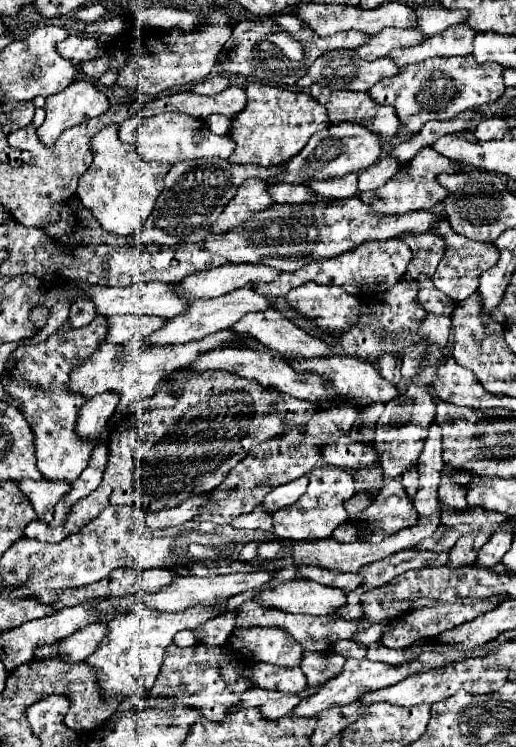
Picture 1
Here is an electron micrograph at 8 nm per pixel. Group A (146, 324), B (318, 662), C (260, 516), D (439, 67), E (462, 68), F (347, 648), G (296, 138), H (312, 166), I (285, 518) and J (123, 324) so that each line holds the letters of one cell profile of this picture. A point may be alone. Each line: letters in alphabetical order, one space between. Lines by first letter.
A J
B
C
D E
F
G
H
I

